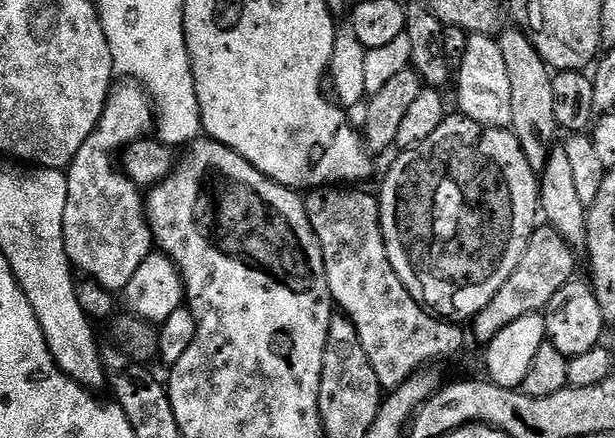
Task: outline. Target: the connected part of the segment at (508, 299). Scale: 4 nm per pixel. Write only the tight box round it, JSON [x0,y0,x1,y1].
[472,227,575,343]

